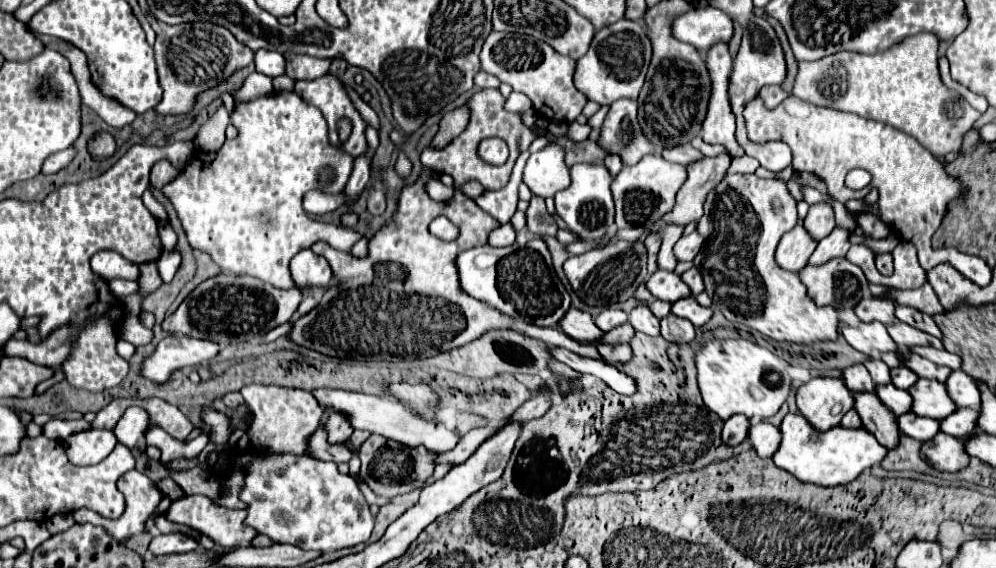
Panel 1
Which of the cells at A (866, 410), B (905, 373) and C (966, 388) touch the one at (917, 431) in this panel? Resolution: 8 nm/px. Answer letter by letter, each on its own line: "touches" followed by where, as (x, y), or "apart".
A: touches (899, 426)
B: apart
C: apart

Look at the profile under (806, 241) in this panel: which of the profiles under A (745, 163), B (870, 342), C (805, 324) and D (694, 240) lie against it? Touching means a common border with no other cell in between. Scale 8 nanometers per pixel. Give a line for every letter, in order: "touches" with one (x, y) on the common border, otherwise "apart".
A: apart
B: apart
C: touches (775, 250)
D: apart

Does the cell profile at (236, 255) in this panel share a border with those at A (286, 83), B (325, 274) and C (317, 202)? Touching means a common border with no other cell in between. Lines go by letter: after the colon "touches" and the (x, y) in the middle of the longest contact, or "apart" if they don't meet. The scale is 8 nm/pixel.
A: touches (283, 91)
B: touches (291, 272)
C: touches (303, 206)

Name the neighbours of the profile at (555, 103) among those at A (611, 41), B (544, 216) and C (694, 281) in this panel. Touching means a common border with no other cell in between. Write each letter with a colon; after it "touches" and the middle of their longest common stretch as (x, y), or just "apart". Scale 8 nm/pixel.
A: touches (575, 84)
B: apart
C: apart

